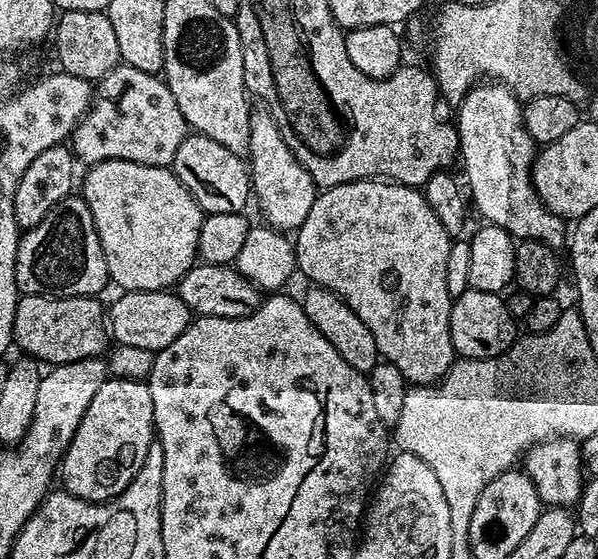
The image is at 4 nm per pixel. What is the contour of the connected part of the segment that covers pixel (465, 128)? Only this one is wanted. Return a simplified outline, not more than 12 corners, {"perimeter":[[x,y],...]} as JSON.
{"perimeter":[[509,87],[457,106],[470,201],[516,240],[562,247]]}

